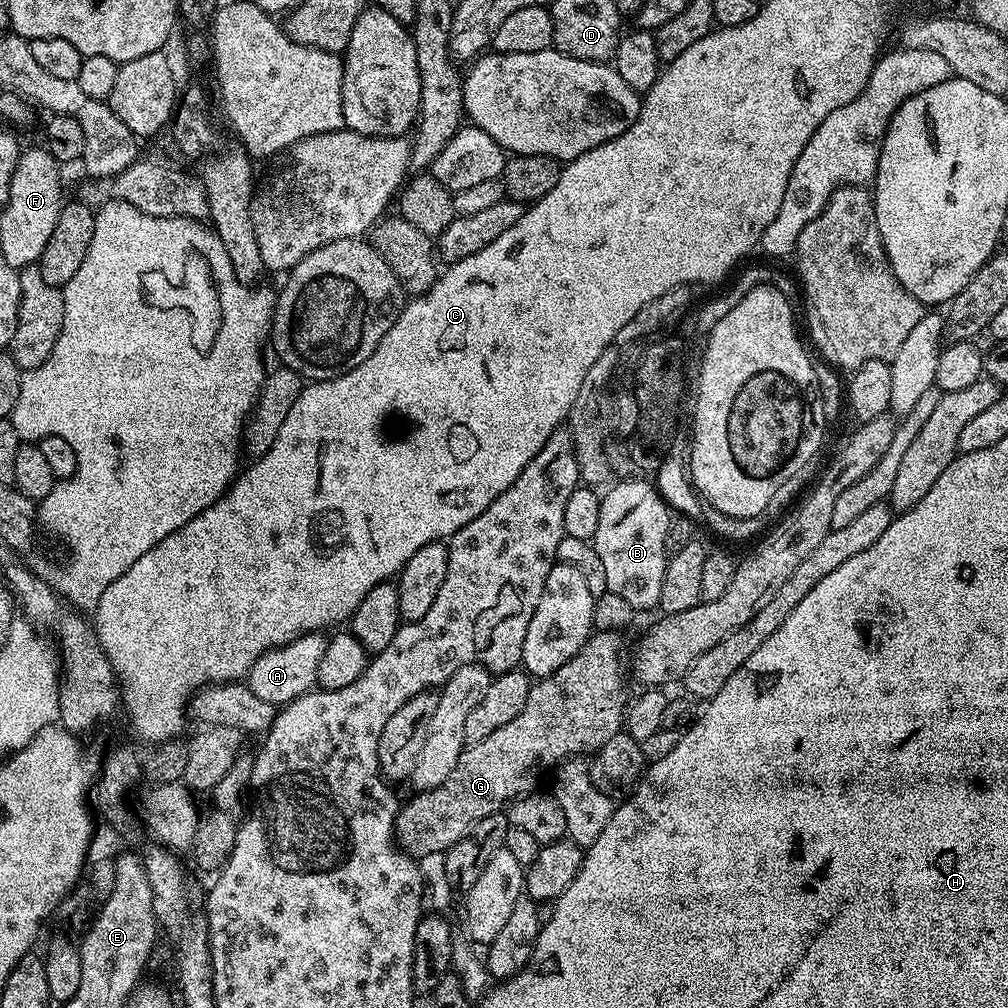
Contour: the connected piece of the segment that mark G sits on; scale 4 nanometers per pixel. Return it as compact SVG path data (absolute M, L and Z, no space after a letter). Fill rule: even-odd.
M597 631L595 634L589 636L588 641L578 650L578 654L574 654L574 658L570 658L554 674L539 677L539 679L529 687L528 693L526 694L526 706L522 706L522 714L516 715L511 722L506 722L506 726L498 726L498 730L494 730L494 734L489 734L486 738L482 738L482 742L474 742L465 747L464 753L461 754L458 758L458 762L454 766L454 770L450 770L450 778L446 778L446 782L442 782L436 788L417 791L415 794L412 794L416 796L410 797L408 801L405 799L400 805L399 814L396 816L394 839L397 845L413 858L421 858L434 851L442 851L445 853L462 838L469 836L473 826L478 822L482 822L482 818L490 818L495 812L504 812L506 806L511 804L517 796L527 796L529 792L537 791L539 784L536 783L540 780L540 771L542 771L543 768L549 768L549 770L555 769L557 765L569 759L573 754L584 754L580 752L595 754L599 752L600 747L605 744L614 733L621 731L626 709L630 703L630 696L624 693L624 668L626 672L626 660L625 657L624 660L620 657L624 652L623 646L620 645L620 639L622 639L622 636L619 632Z

